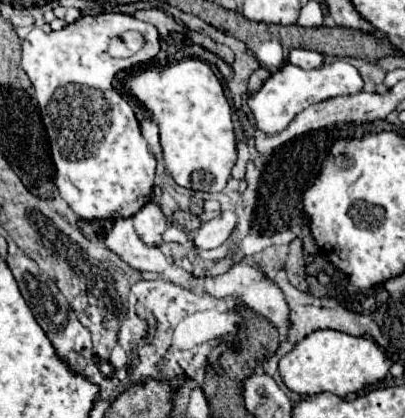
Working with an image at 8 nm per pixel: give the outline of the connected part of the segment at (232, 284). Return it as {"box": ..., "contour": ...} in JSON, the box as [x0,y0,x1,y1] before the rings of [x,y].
{"box":[161,263,290,327],"contour":[[[167,263],[165,269],[161,271],[161,275],[163,275],[167,281],[171,281],[171,283],[183,287],[183,289],[193,289],[193,287],[197,287],[197,285],[203,285],[205,291],[207,291],[211,297],[229,297],[229,295],[233,295],[233,297],[245,301],[253,311],[257,311],[257,313],[261,313],[263,317],[267,317],[275,327],[289,327],[290,325],[289,306],[285,301],[284,294],[281,293],[281,289],[279,289],[275,283],[271,283],[261,269],[257,269],[257,267],[253,267],[253,265],[237,263],[237,265],[229,267],[223,275],[217,275],[217,277],[207,277],[207,275],[205,275],[205,277],[195,277],[193,273],[185,271],[185,269],[181,269],[181,267],[175,267],[173,263]]]}

